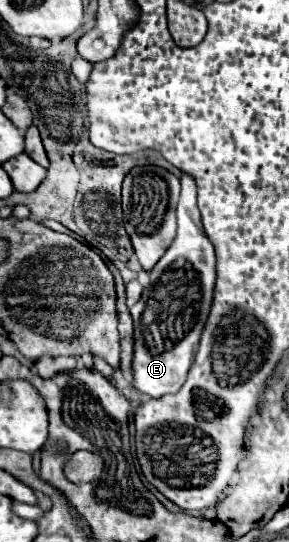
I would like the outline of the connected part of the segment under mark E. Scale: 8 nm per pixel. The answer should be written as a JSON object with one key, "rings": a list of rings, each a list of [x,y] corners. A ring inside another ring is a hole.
{"rings":[[[182,174],[182,194],[178,202],[178,234],[166,254],[150,270],[152,284],[144,288],[138,304],[130,308],[134,318],[134,386],[160,398],[174,394],[186,382],[186,374],[194,360],[196,346],[200,344],[206,326],[216,284],[216,252],[204,234],[202,218],[196,206],[196,182],[190,174]]]}

